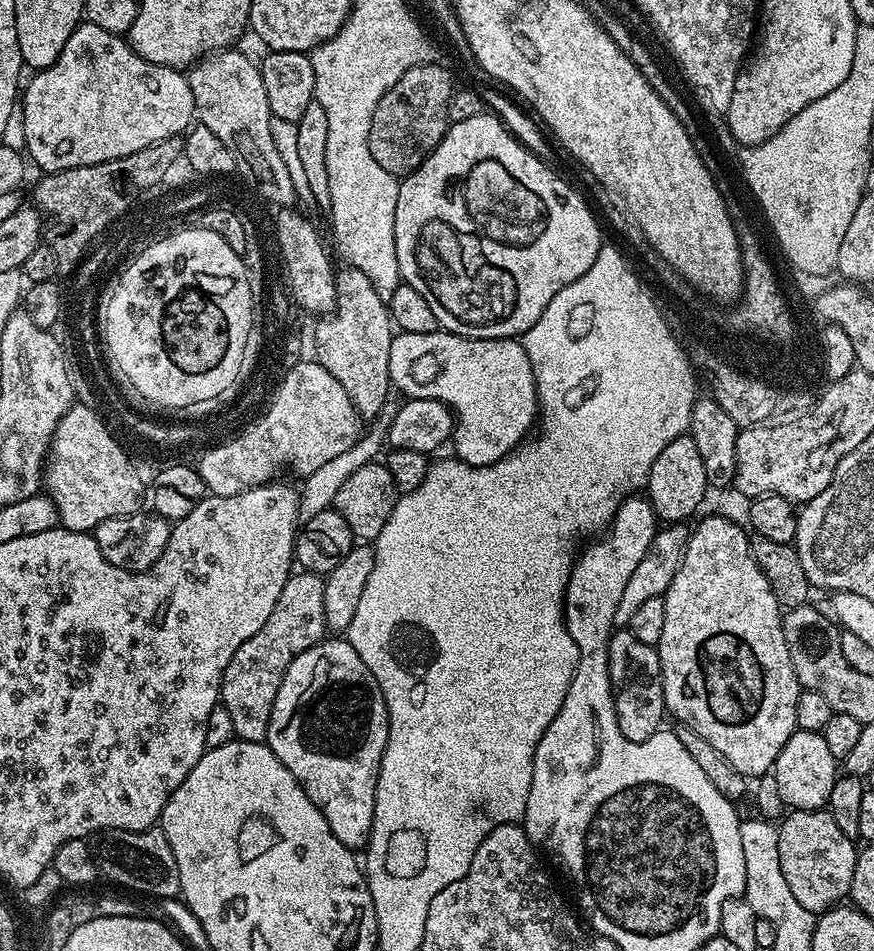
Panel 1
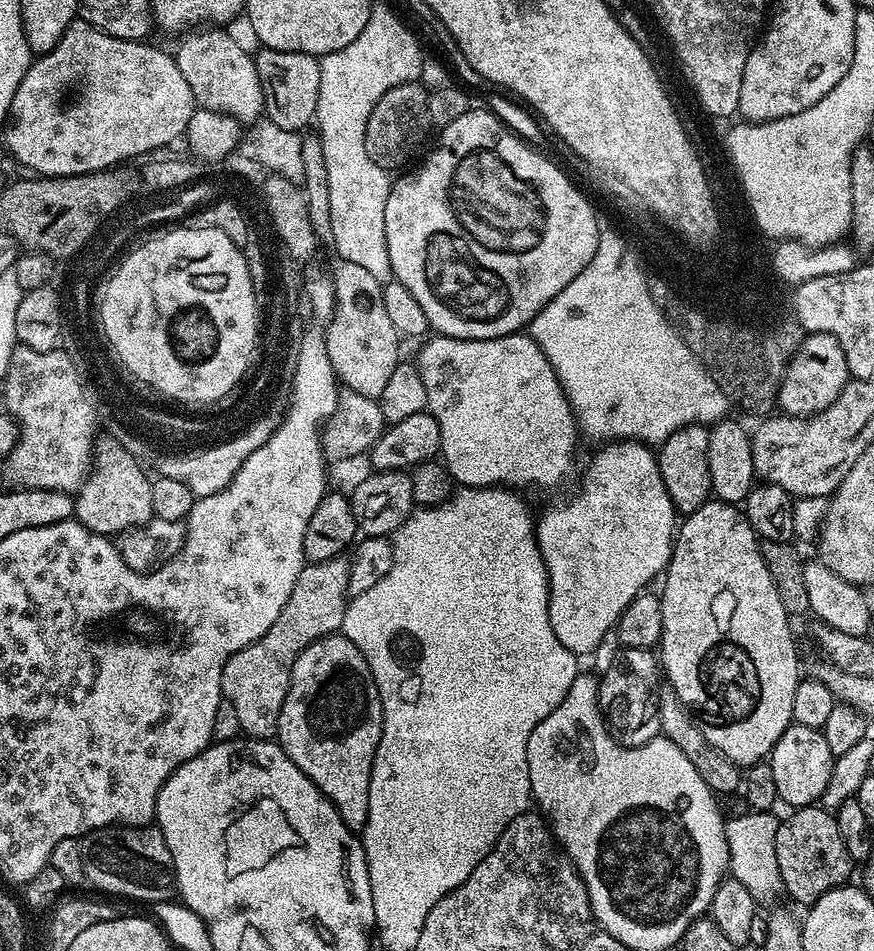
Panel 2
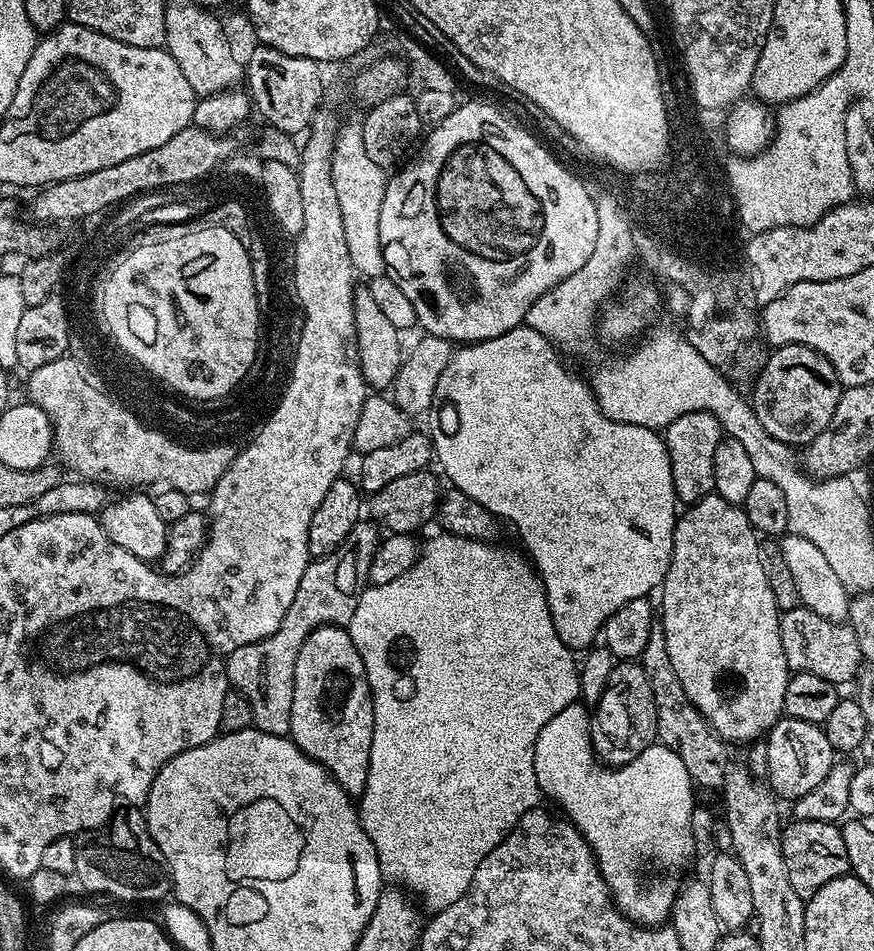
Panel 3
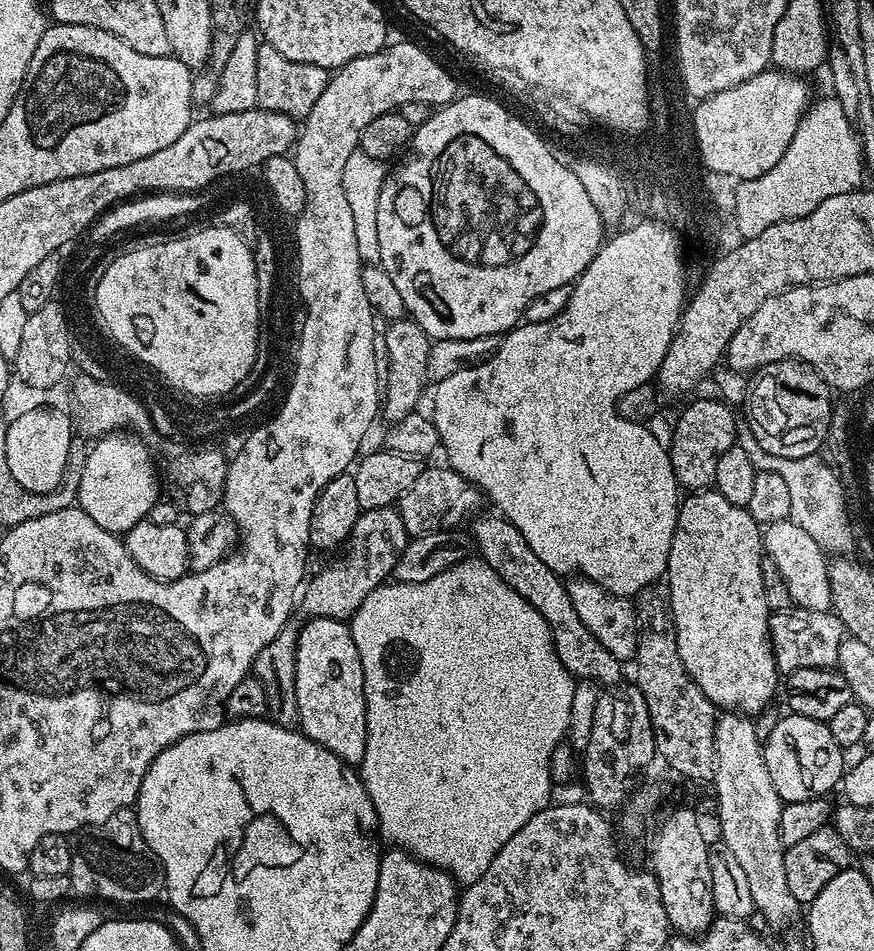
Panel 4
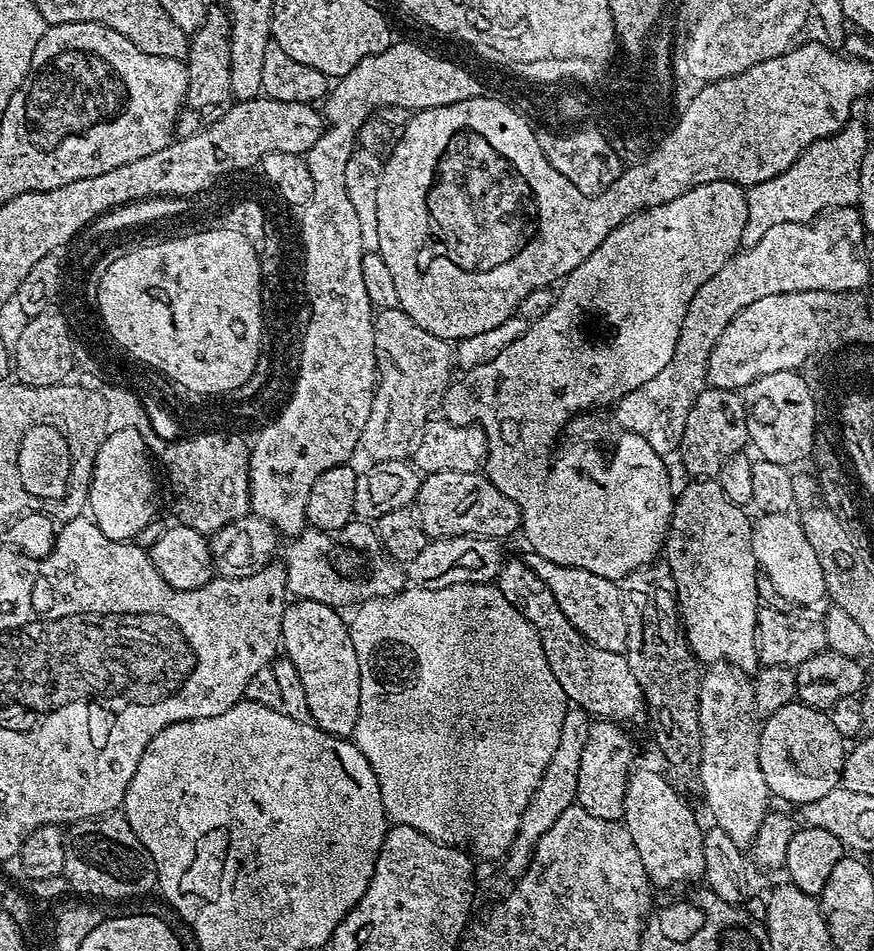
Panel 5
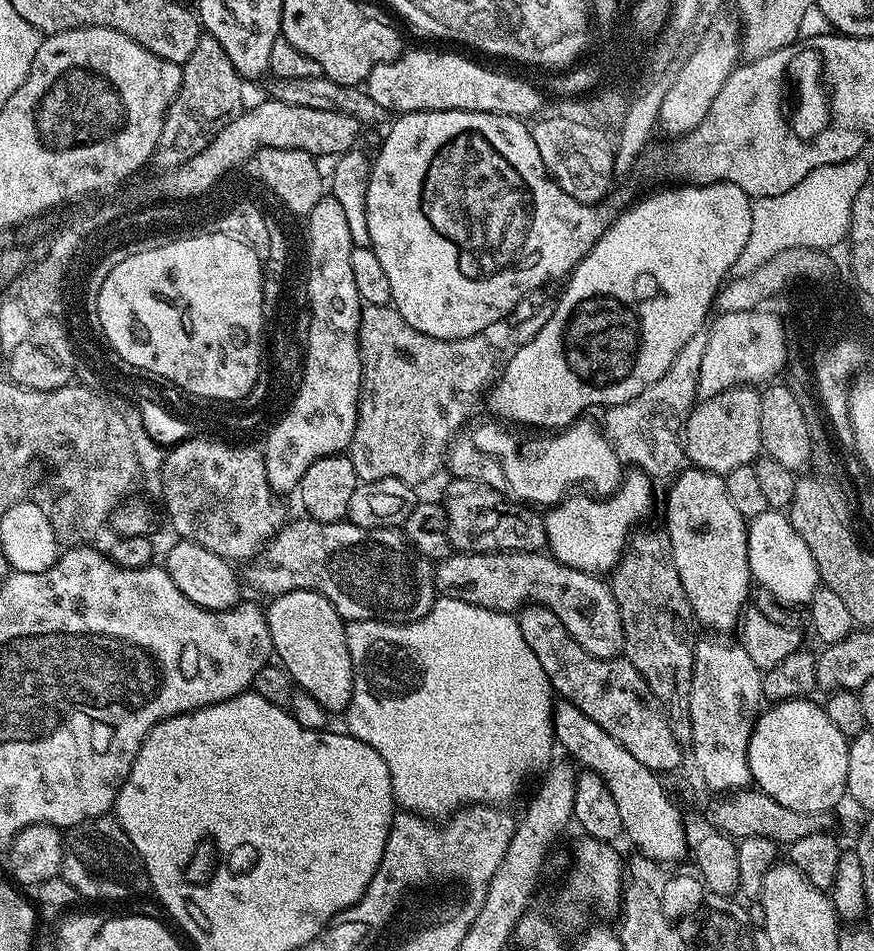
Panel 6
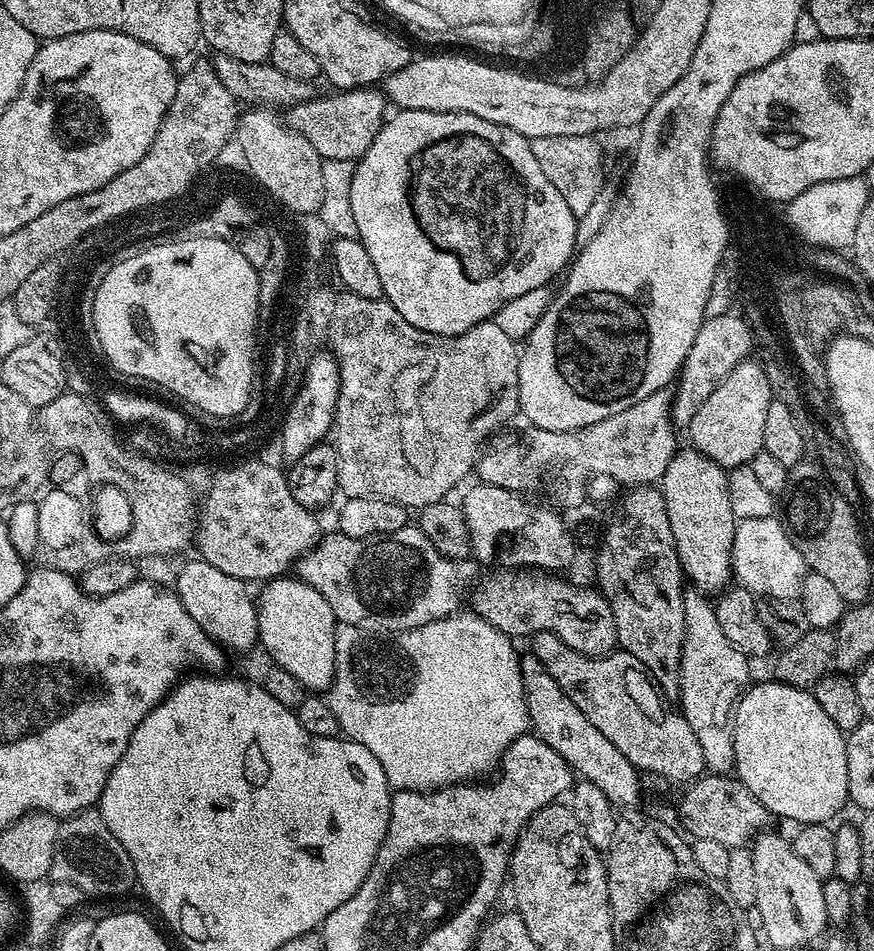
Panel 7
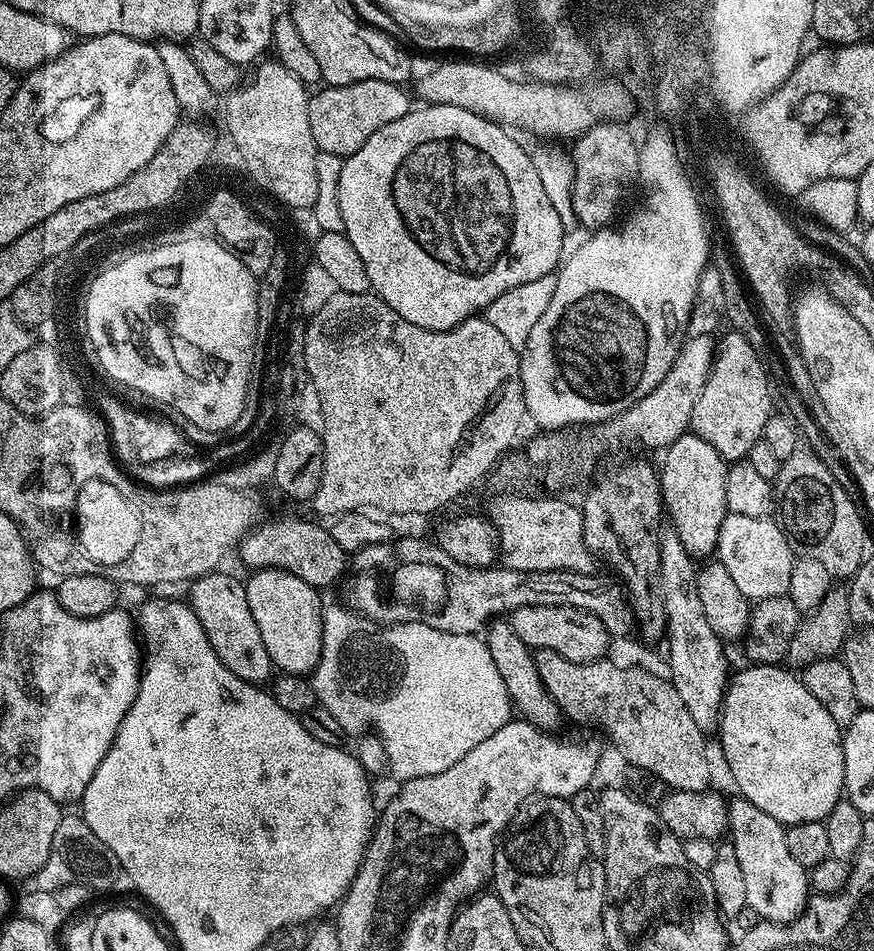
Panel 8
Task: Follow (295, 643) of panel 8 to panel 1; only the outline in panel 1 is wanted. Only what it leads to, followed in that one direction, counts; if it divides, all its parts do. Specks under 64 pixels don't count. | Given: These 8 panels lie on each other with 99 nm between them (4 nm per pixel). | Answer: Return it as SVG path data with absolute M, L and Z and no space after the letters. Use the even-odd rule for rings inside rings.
M325 638L310 650L298 654L278 686L274 710L270 710L268 748L294 774L306 790L310 802L322 810L322 818L330 822L334 838L353 850L365 847L374 826L374 798L378 790L378 774L382 754L388 741L388 711L382 690L374 682L374 674L366 670L366 662L358 658L358 650L344 638Z

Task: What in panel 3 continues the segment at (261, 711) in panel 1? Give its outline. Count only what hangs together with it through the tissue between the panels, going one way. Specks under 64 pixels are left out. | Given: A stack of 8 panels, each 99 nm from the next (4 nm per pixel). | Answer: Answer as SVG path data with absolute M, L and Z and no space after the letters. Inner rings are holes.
M361 519L354 530L346 534L346 542L342 542L342 546L308 563L302 582L298 582L294 602L290 602L290 610L286 610L278 630L258 642L238 646L238 650L228 656L226 674L229 685L246 698L252 723L259 732L289 735L290 706L294 702L294 666L298 666L302 642L306 642L314 630L325 626L347 626L350 618L354 618L358 589L362 584L360 556L370 558L381 539L381 529L373 521Z

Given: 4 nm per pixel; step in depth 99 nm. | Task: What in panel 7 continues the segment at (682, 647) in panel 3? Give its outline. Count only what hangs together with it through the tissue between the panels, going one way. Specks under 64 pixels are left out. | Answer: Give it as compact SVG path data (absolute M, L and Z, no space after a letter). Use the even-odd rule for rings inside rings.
M688 446L685 449L685 452L684 449L677 451L670 466L666 466L662 481L666 514L670 514L670 530L674 530L680 567L691 587L705 594L720 594L733 579L732 547L738 523L730 510L728 474L695 448Z

